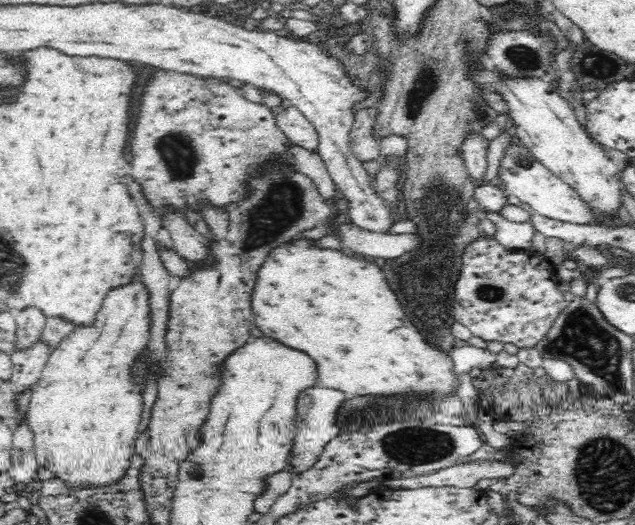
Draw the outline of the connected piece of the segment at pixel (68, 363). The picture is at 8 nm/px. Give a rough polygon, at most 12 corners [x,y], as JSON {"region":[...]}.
{"region":[[139,276],[51,352],[23,404],[69,492],[122,480],[144,425]]}

